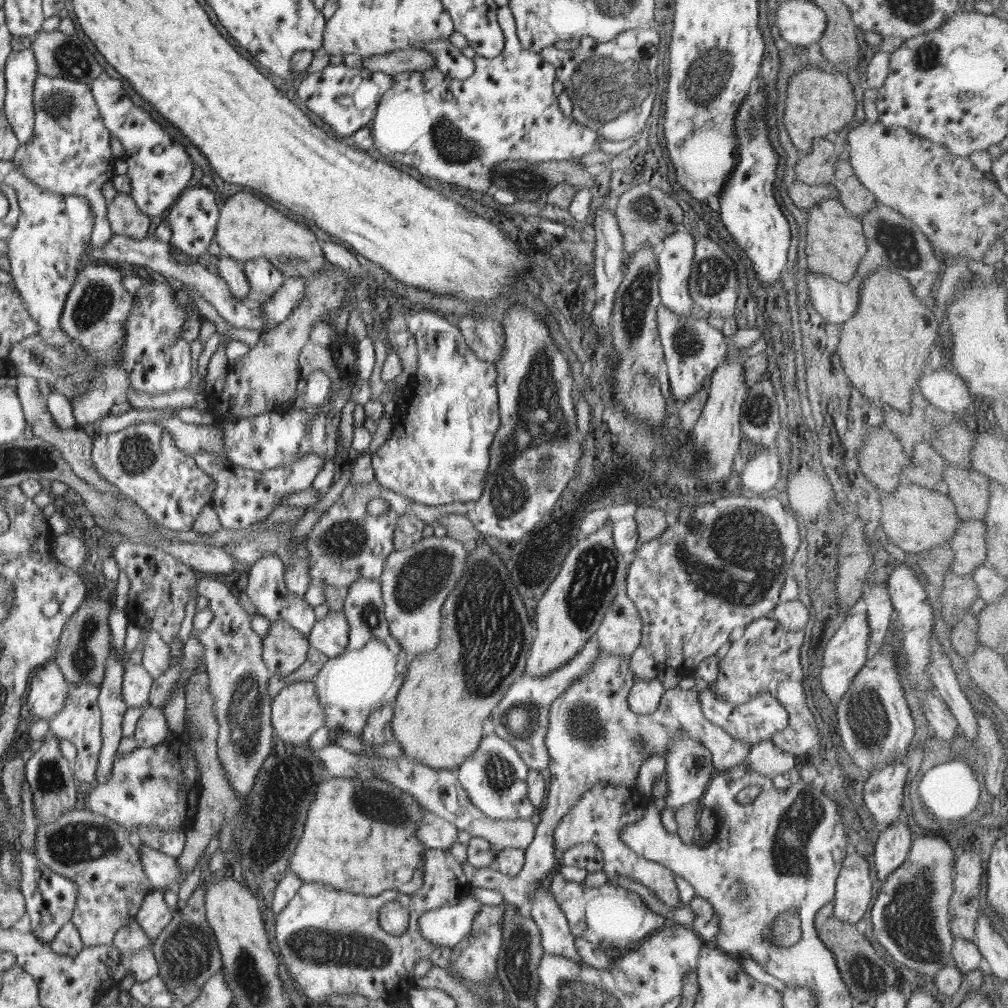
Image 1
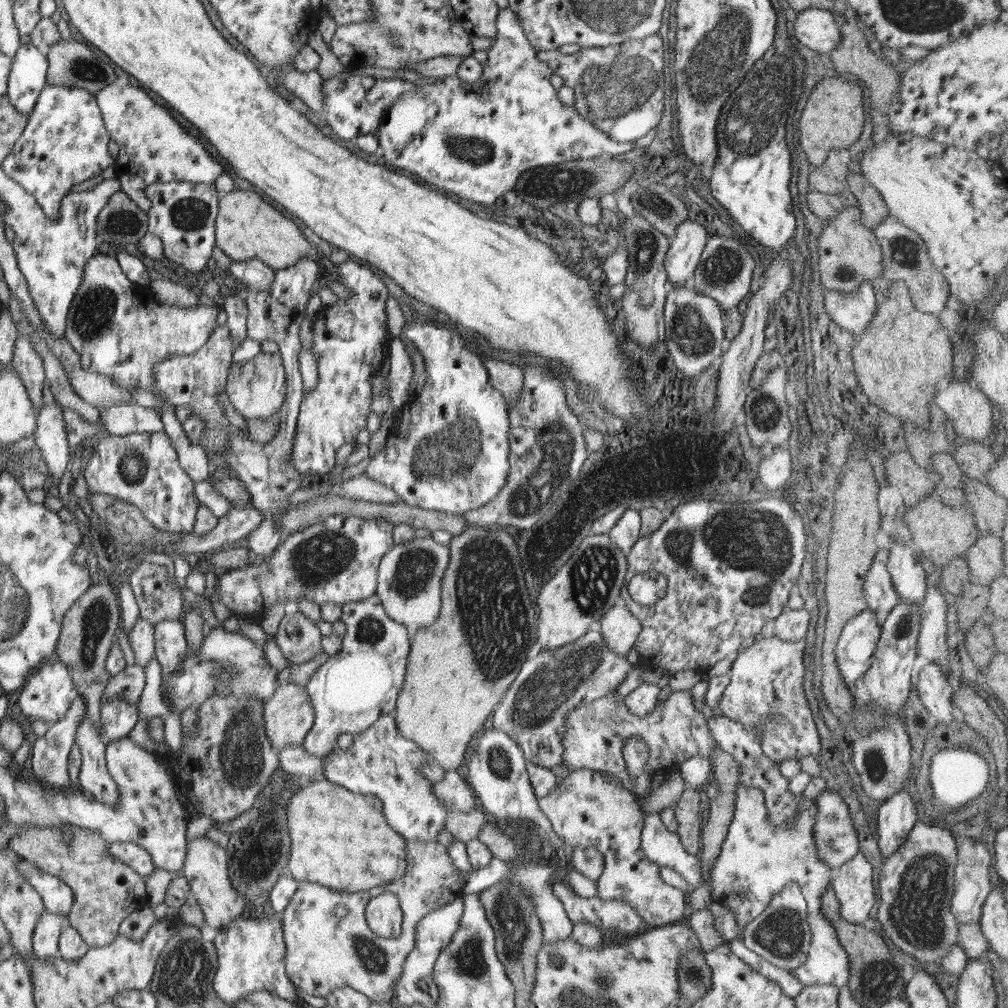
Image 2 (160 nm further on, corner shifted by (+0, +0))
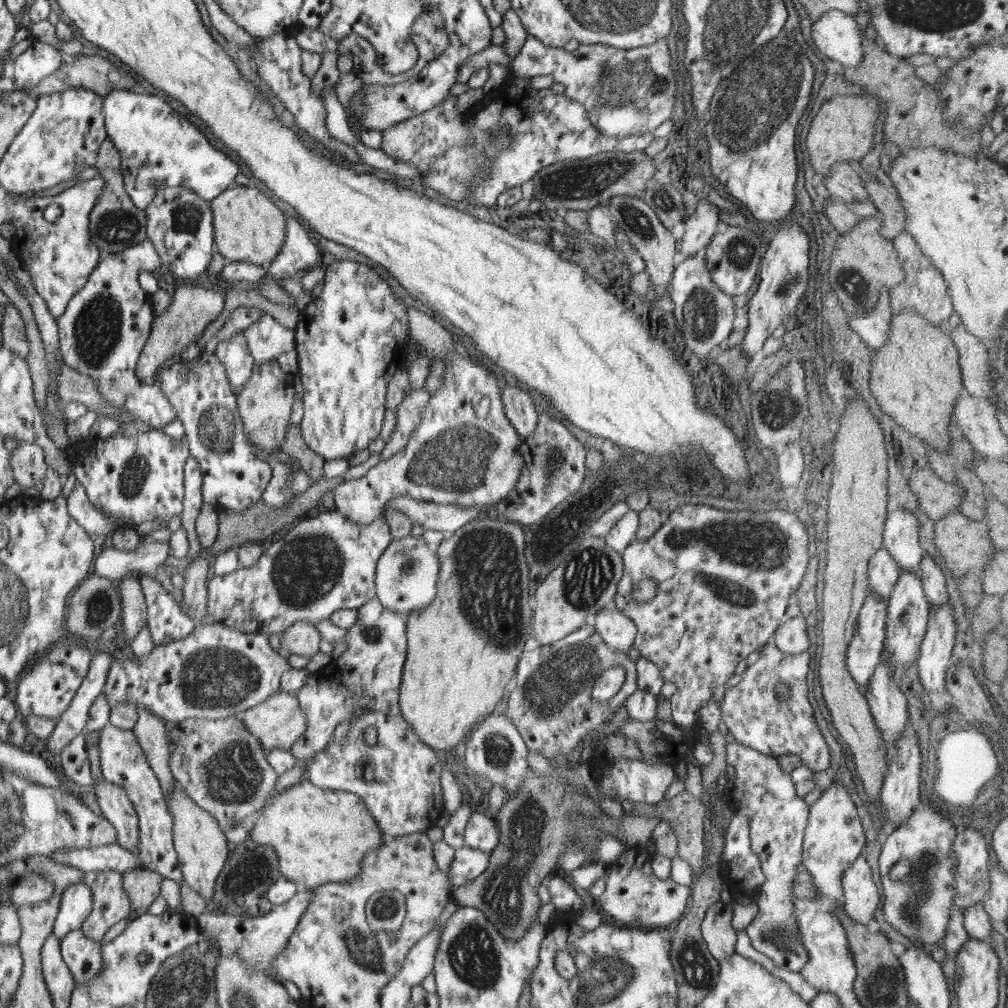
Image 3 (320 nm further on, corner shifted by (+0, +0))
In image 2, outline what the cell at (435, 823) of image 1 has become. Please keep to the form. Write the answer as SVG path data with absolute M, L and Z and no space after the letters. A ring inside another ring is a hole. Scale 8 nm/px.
M393 711L389 714L382 715L378 720L375 720L375 722L366 731L356 735L354 737L354 744L352 744L349 748L335 748L325 758L325 763L323 764L323 778L328 779L330 782L337 784L338 786L343 786L352 792L356 792L358 794L373 794L374 797L380 799L380 803L382 803L382 807L384 807L384 817L386 818L388 826L391 826L398 834L401 834L404 839L411 841L436 841L438 833L445 829L444 825L449 822L450 812L447 811L446 808L444 808L444 804L442 804L442 802L438 802L438 798L434 796L433 782L420 773L419 768L425 763L425 760L428 760L428 753L424 750L420 750L420 746L416 746L416 742L412 742L412 740L408 740L408 738L400 736L398 730L396 730L395 712Z

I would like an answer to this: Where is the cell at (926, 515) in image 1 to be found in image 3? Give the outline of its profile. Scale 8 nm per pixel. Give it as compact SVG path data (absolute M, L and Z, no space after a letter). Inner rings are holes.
M950 512L944 518L935 521L934 544L940 551L940 556L946 568L956 576L962 576L970 570L985 570L995 555L994 545L988 534L988 523L983 520L973 520L961 512Z

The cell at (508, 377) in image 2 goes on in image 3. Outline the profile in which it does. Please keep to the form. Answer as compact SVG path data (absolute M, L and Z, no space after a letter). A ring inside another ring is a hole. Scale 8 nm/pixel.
M506 387L501 391L505 415L523 440L536 430L539 414L528 391L520 387Z

